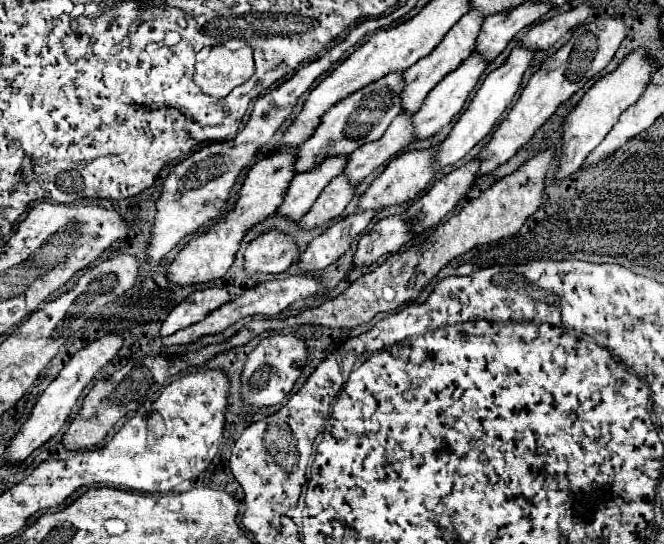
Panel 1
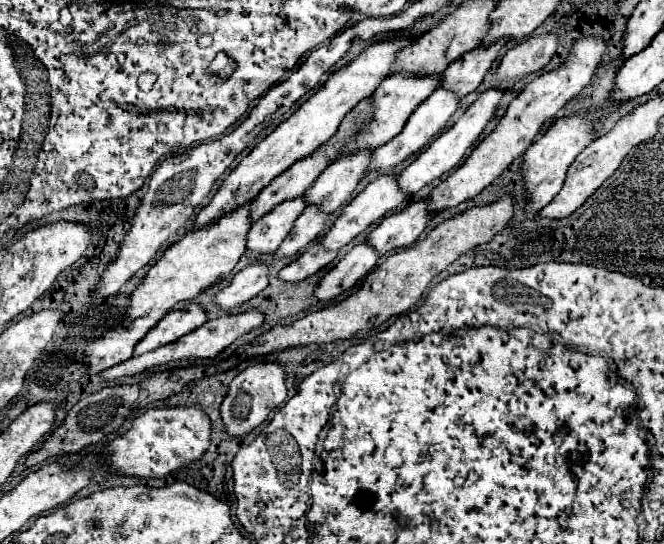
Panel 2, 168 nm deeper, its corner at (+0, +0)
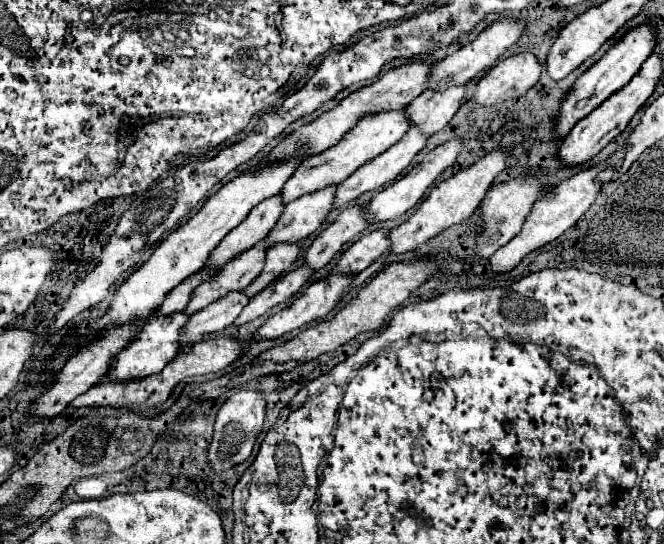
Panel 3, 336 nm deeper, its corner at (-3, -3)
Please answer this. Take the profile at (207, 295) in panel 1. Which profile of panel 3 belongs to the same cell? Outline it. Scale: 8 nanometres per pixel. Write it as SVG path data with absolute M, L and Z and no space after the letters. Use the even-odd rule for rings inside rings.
M183 313L171 315L169 319L153 319L153 323L147 323L133 339L133 343L129 347L125 347L125 351L121 351L121 355L117 355L117 359L113 361L113 369L107 373L107 377L117 379L117 381L127 381L127 379L141 379L147 375L153 375L157 371L163 371L165 363L169 363L169 359L173 359L179 351L179 335L185 329L189 317Z

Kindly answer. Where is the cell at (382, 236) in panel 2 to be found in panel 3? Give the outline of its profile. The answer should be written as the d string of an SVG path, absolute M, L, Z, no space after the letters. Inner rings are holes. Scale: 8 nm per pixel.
M379 229L371 231L369 235L361 237L357 243L353 243L339 259L337 267L333 273L357 273L369 267L375 259L391 251L391 241L389 241L389 231Z

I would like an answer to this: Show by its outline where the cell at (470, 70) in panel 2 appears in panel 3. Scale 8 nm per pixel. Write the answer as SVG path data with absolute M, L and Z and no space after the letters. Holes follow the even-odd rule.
M453 85L445 91L423 91L405 111L413 115L413 125L421 127L427 135L437 133L443 129L455 111L459 109L461 101L465 99L467 85Z

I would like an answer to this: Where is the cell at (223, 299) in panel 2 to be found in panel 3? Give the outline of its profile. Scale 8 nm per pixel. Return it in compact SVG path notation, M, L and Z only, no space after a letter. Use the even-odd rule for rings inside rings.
M231 291L229 295L209 303L205 309L193 313L189 317L185 331L181 333L181 349L187 347L189 343L201 341L203 335L217 333L227 325L231 325L241 315L247 303L249 297L243 291Z

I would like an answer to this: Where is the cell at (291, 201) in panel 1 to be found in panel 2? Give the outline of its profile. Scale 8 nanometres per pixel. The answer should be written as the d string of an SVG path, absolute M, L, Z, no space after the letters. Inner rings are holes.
M296 198L284 204L278 204L274 212L266 214L264 218L252 224L246 238L246 252L250 252L254 260L262 254L276 252L276 248L282 244L286 234L292 230L294 220L304 212L302 202L304 198Z

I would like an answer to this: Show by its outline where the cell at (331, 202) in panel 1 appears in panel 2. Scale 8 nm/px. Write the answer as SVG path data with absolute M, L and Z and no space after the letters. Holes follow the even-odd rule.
M308 206L298 216L298 220L294 222L290 234L284 238L284 242L276 250L276 258L290 258L290 256L300 254L304 250L304 246L308 246L312 240L318 238L318 234L324 230L326 220L328 220L326 214L322 214L314 206Z

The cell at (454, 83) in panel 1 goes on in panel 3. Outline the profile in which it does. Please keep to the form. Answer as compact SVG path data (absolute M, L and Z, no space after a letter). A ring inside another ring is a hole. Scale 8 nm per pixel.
M419 127L409 129L399 143L389 147L381 157L365 163L365 167L359 167L349 179L345 179L345 183L339 185L339 191L335 195L335 207L343 207L345 203L355 201L359 195L393 181L425 145L425 133Z

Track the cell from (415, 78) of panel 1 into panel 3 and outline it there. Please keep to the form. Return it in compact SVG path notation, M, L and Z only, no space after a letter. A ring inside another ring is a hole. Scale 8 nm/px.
M399 109L399 111L379 111L379 113L371 113L371 115L363 115L353 129L349 129L343 139L329 147L327 151L319 153L319 155L313 155L309 159L305 159L301 163L301 167L291 175L291 179L285 183L281 195L285 199L285 203L305 195L305 193L311 193L311 191L317 191L329 183L343 183L349 175L353 175L361 165L365 165L367 161L371 161L373 157L381 155L383 151L387 151L391 145L395 145L405 133L407 129L411 127L411 121L405 113L405 109Z

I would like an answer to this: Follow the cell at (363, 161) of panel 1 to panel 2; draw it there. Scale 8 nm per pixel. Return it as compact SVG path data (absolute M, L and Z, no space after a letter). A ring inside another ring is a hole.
M372 150L354 152L352 156L344 156L338 162L330 164L316 182L302 194L306 206L316 206L320 212L332 214L340 208L358 186L366 168L370 166Z

